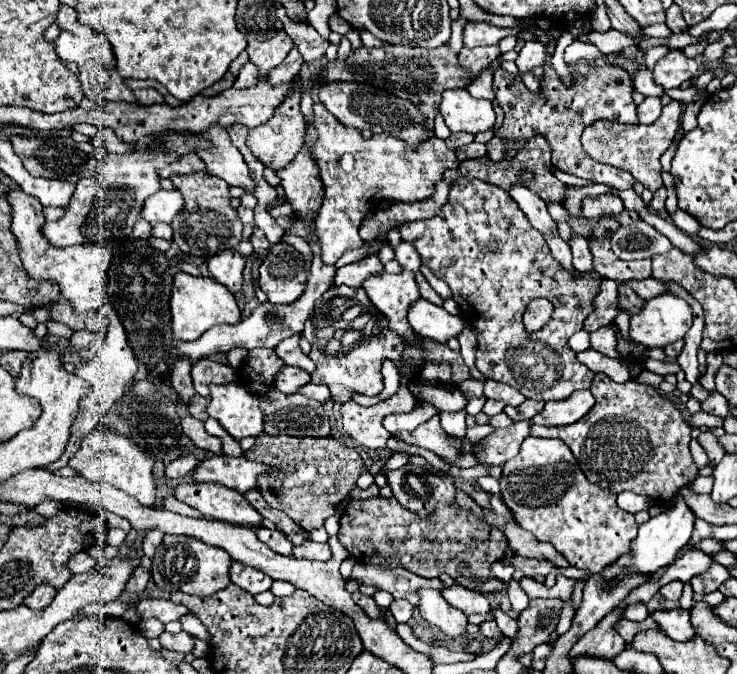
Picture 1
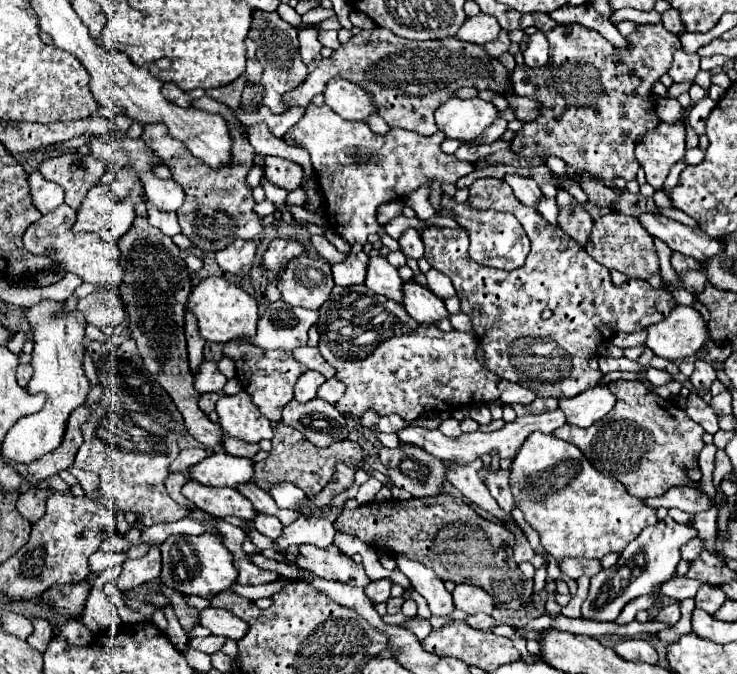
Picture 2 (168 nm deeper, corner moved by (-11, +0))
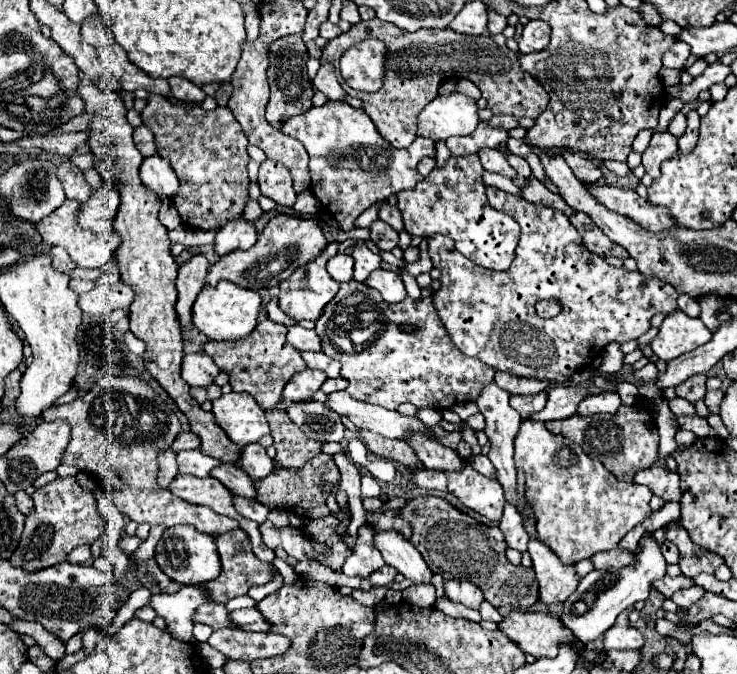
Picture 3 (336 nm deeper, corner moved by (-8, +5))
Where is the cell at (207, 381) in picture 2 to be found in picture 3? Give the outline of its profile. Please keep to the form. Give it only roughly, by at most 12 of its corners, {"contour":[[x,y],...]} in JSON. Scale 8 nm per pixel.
{"contour":[[185,354],[181,376],[189,386],[207,388],[219,368],[211,356]]}

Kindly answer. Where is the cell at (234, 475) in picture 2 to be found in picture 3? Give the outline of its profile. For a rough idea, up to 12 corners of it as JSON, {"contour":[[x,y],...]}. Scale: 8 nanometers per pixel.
{"contour":[[201,450],[177,454],[181,474],[207,478],[221,460]]}

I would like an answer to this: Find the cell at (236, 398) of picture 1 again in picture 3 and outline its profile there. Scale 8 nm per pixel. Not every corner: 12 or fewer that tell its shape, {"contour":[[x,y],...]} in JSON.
{"contour":[[247,392],[213,400],[213,414],[237,446],[269,434],[265,412]]}

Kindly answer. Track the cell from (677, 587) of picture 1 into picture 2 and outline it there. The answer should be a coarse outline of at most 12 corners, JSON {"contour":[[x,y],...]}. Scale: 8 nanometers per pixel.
{"contour":[[674,577],[660,591],[682,601],[696,597],[700,581]]}

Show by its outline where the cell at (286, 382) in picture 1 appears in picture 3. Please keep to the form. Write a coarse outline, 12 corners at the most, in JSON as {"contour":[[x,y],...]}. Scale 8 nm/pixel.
{"contour":[[321,370],[297,372],[283,390],[289,402],[311,398],[327,380]]}

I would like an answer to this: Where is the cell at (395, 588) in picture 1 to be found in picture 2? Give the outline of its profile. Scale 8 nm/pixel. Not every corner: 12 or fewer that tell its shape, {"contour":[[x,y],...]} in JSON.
{"contour":[[332,543],[298,545],[294,561],[322,579],[364,587],[364,567]]}

